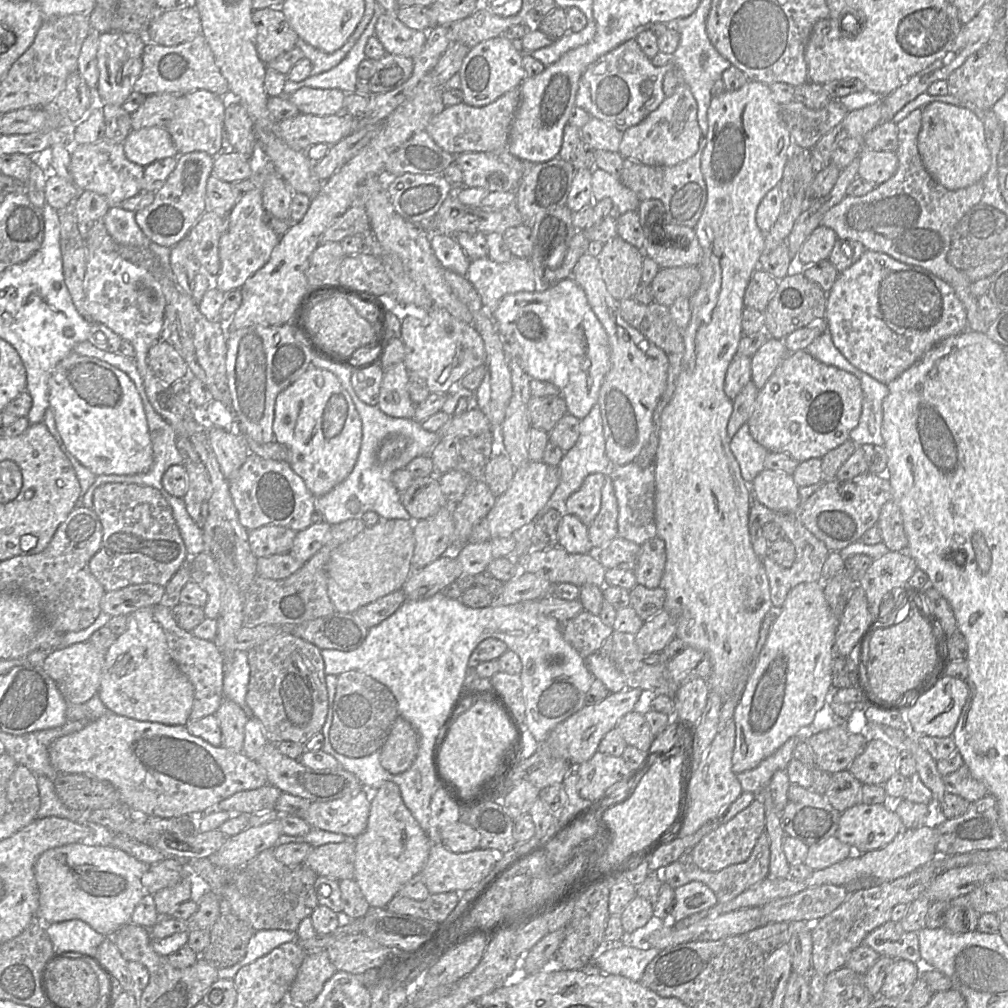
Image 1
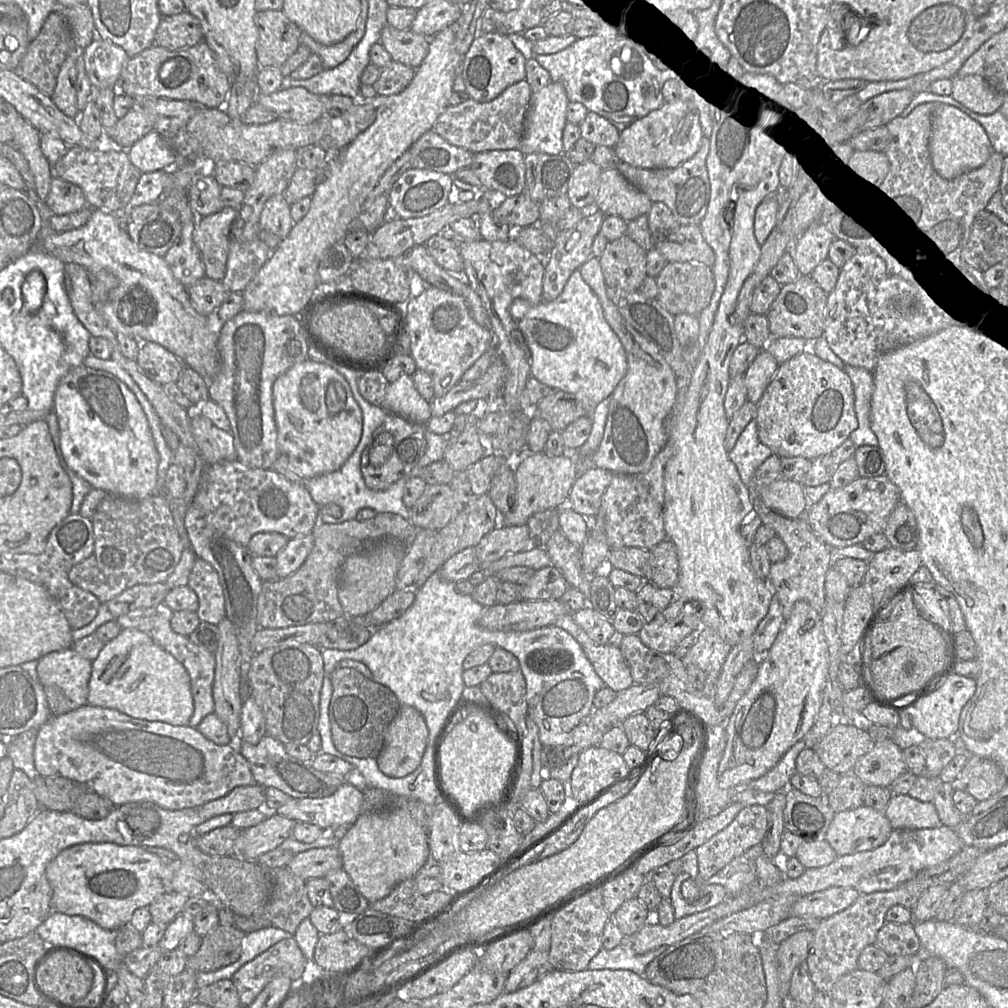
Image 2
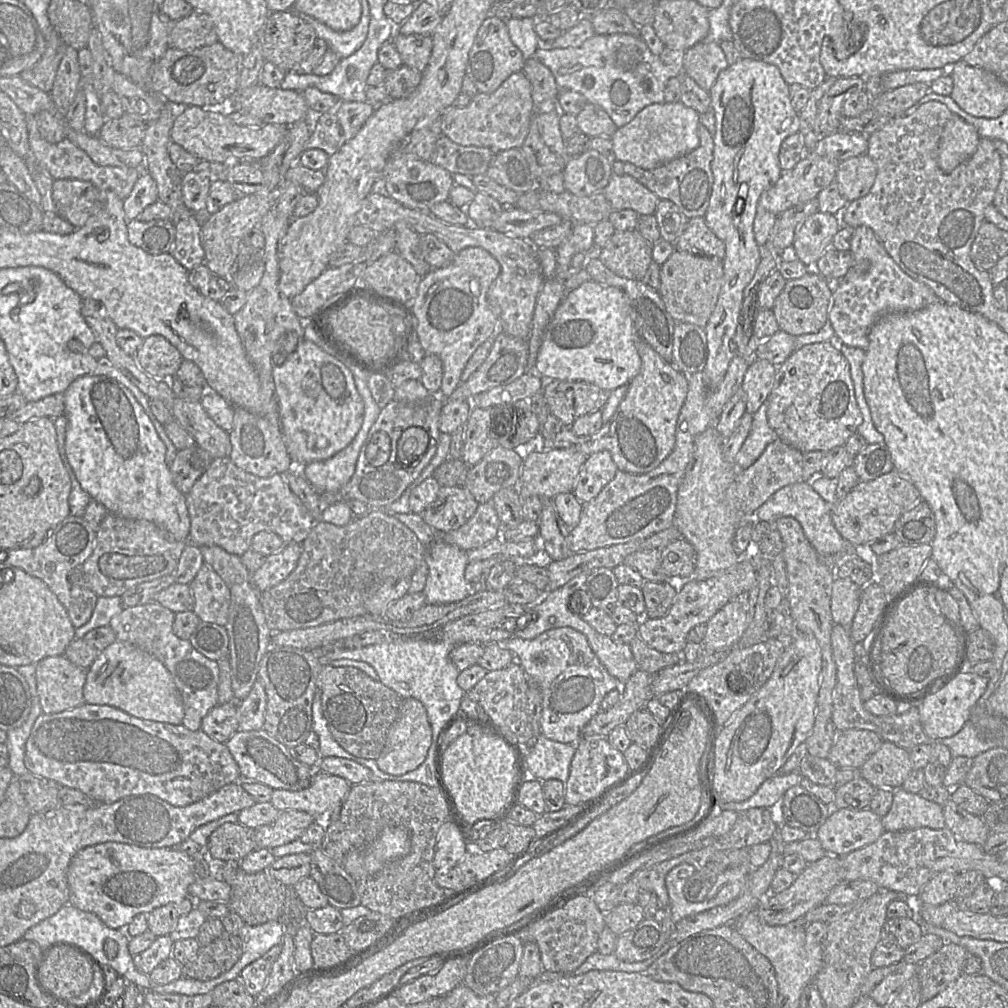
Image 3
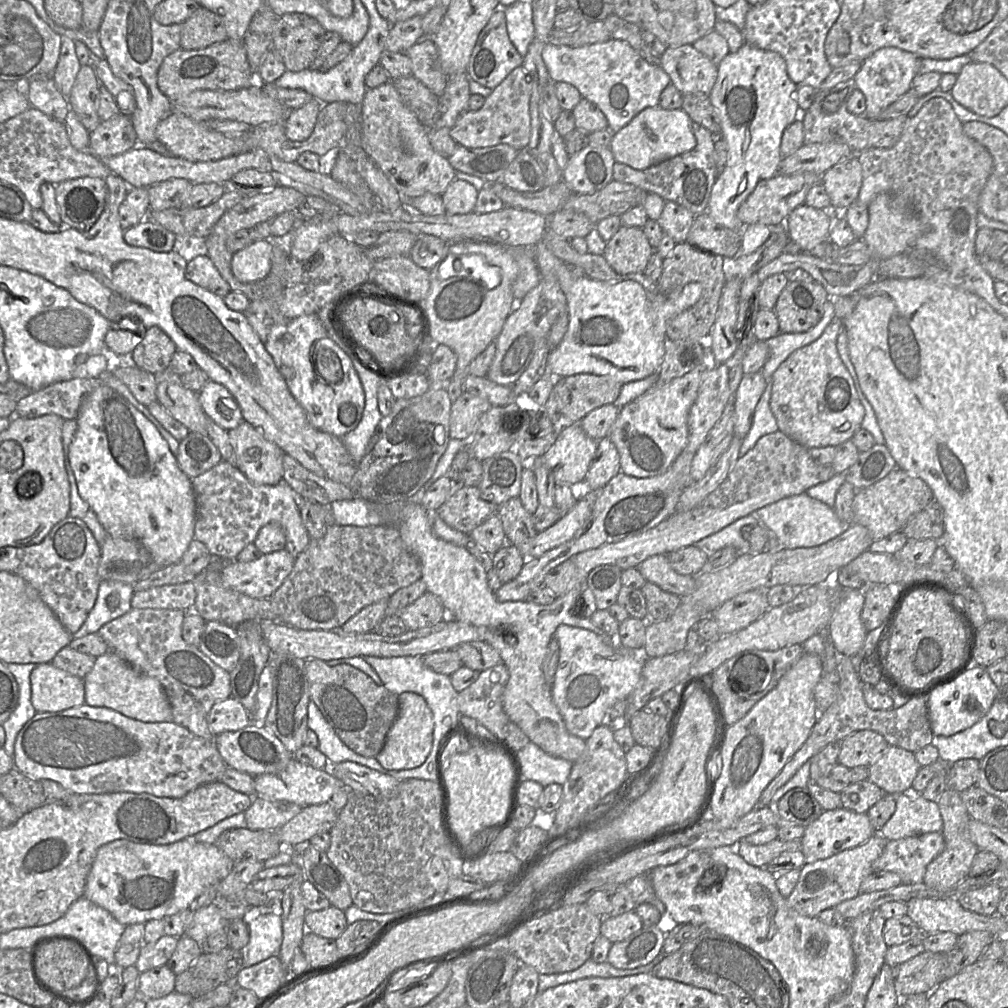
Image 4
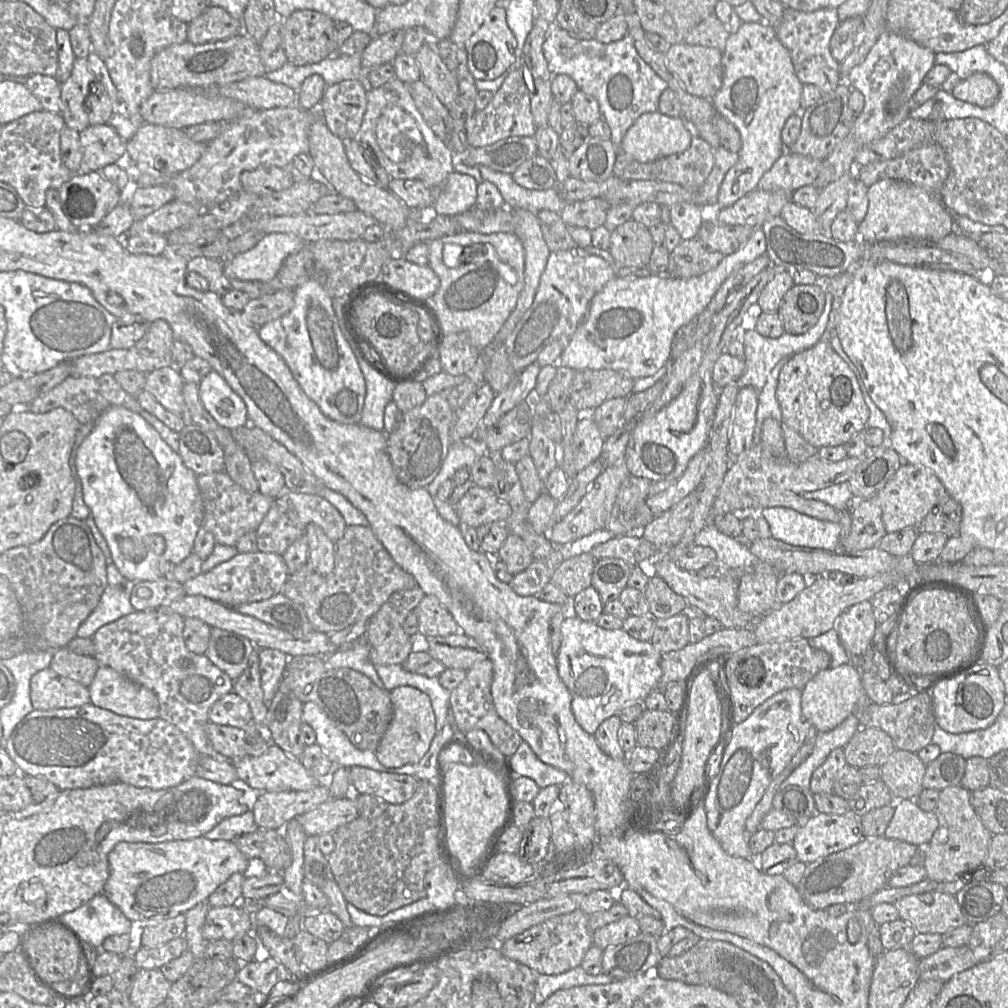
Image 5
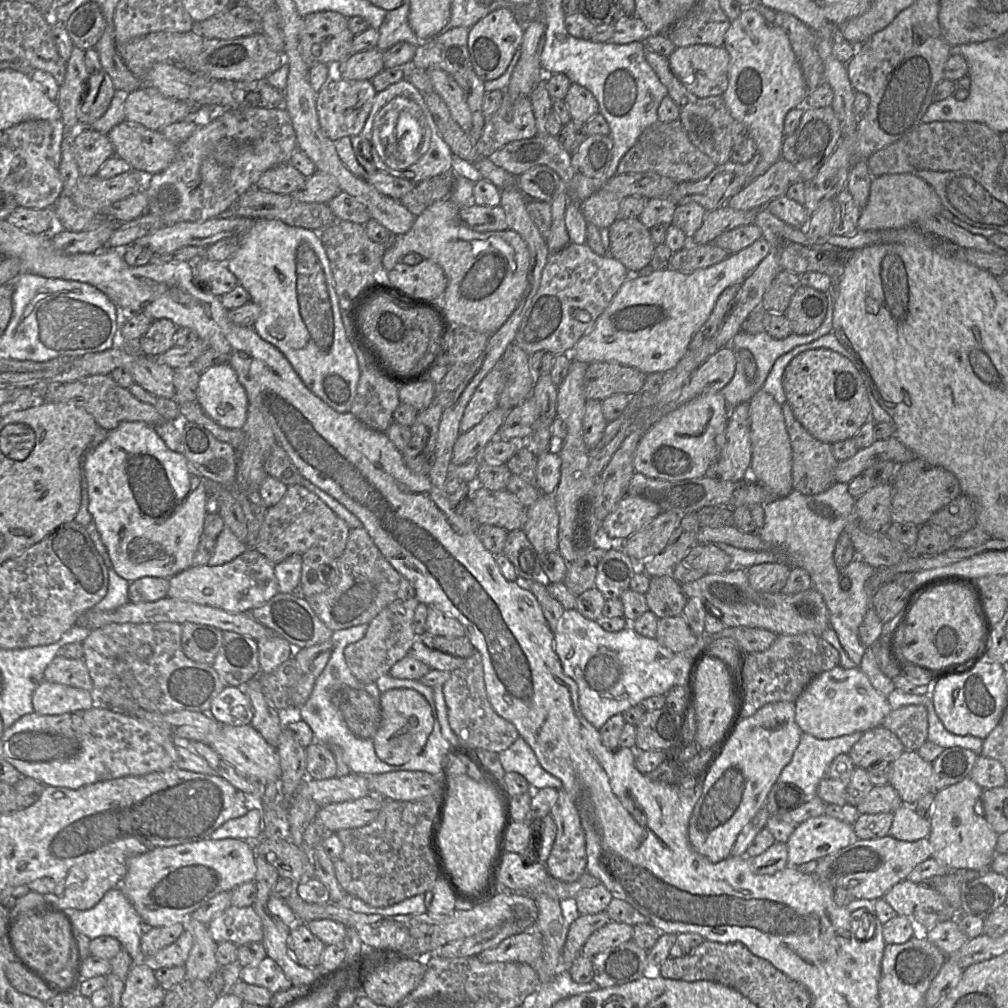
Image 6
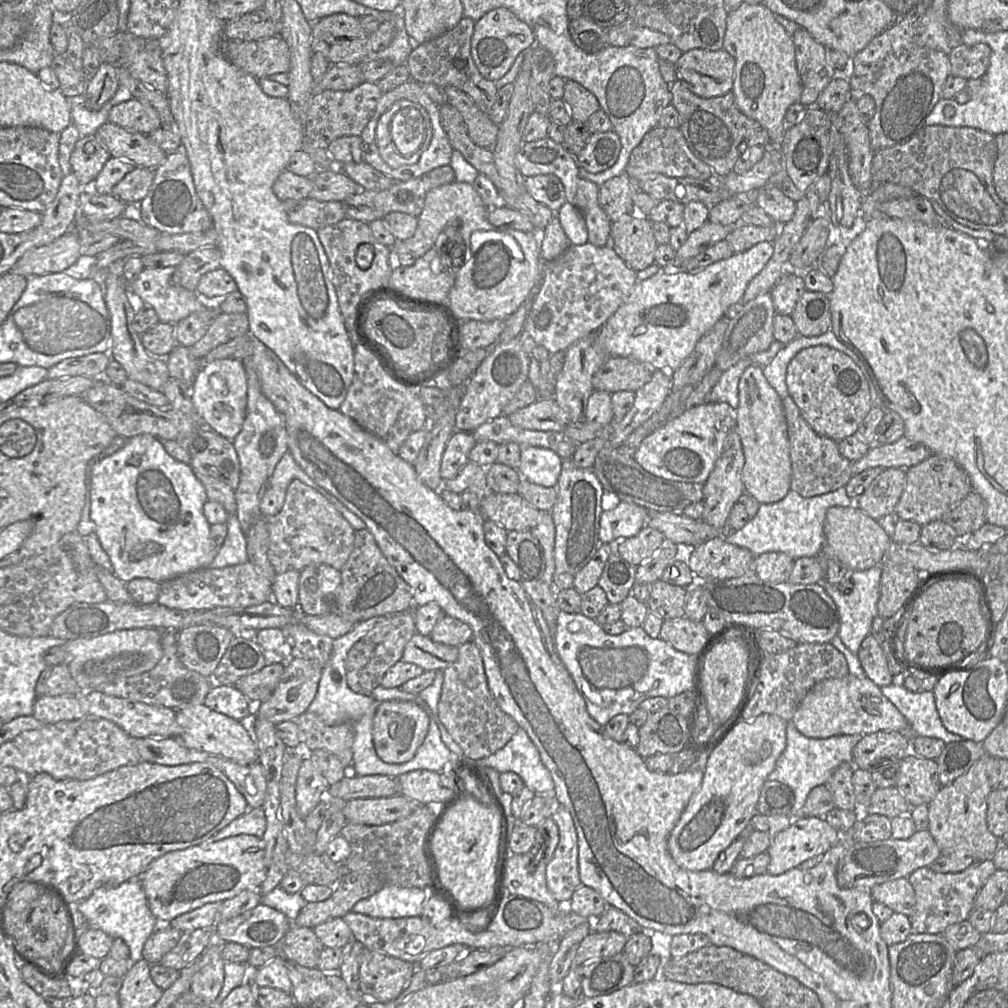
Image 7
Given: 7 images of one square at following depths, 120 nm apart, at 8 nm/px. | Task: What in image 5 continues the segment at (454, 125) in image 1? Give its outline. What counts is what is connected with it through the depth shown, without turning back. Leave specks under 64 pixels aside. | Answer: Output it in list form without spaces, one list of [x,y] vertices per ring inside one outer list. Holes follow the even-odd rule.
[[[520,69],[511,71],[489,104],[483,110],[476,110],[465,123],[466,142],[469,147],[483,147],[509,137],[534,136],[536,130],[529,91]]]

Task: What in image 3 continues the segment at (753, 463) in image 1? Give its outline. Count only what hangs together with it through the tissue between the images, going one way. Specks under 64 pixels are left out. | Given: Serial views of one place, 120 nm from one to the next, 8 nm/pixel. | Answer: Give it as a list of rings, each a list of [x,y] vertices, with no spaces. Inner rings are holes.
[[[765,401],[753,415],[749,434],[735,457],[734,464],[737,469],[749,468],[761,456],[767,445],[777,439],[777,434],[768,424]]]

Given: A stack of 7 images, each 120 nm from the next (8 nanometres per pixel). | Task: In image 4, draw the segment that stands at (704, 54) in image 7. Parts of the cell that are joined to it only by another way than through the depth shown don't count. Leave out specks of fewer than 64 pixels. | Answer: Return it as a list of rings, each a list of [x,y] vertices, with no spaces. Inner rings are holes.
[[[690,44],[668,47],[660,57],[660,66],[682,95],[710,95],[718,77],[718,66]]]

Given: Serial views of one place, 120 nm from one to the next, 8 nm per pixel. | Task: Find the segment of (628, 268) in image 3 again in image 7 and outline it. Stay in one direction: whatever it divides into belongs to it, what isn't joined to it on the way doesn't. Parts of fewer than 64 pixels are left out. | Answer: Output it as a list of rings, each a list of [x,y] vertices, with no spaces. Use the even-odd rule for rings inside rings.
[[[632,212],[622,215],[612,222],[611,236],[614,251],[636,272],[655,263],[658,243],[648,217]]]

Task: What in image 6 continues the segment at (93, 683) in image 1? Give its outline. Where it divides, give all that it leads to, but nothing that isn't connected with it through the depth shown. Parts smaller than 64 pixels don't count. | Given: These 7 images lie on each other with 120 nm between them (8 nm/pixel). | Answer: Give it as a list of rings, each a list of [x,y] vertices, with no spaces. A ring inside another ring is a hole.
[[[42,680],[32,695],[35,713],[41,715],[61,715],[79,710],[87,710],[97,704],[93,690]]]

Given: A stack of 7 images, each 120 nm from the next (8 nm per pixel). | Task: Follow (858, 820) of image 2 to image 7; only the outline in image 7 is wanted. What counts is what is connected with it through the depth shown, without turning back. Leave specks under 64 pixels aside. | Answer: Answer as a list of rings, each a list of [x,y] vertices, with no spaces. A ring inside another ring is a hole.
[[[804,817],[794,819],[793,823],[787,829],[772,838],[771,845],[767,850],[770,856],[770,862],[766,873],[780,875],[792,868],[798,867],[810,858],[823,856],[838,842],[840,835],[825,818]]]

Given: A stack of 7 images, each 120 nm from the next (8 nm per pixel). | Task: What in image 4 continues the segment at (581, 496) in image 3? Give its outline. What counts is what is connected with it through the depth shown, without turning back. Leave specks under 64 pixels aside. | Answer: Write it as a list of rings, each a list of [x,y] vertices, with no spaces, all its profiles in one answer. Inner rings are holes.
[[[609,437],[599,440],[595,457],[585,477],[587,489],[602,490],[620,472],[620,455],[616,446]]]

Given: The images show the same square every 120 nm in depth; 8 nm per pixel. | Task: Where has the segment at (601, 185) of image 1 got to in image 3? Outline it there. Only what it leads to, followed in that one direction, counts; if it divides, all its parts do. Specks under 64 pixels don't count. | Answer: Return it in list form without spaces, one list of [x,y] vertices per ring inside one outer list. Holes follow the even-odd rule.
[[[612,174],[602,191],[613,211],[631,209],[639,216],[653,215],[660,199],[629,175]]]

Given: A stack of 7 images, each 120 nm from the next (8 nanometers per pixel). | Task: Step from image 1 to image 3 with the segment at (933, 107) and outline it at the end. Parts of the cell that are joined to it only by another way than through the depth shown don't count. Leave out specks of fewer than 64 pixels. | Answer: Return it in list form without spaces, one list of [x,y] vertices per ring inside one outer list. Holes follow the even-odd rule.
[[[953,113],[946,123],[938,153],[938,165],[944,173],[950,173],[969,159],[976,151],[980,136],[974,126]]]

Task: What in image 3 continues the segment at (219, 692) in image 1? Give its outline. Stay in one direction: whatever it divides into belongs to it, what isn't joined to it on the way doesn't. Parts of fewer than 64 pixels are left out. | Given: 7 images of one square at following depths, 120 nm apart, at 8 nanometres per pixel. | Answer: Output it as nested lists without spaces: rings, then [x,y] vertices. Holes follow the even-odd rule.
[[[151,601],[123,610],[112,617],[109,626],[117,640],[130,643],[151,654],[169,671],[180,694],[184,707],[182,725],[191,731],[201,730],[202,719],[218,705],[218,683],[220,669],[218,661],[211,660],[196,650],[189,640],[177,637],[173,631],[175,620],[173,611],[160,603]]]

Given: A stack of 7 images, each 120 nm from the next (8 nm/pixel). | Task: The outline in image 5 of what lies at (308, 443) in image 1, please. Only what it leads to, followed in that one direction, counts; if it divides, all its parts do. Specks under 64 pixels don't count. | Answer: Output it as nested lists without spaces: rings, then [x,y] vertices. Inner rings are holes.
[[[315,280],[303,283],[293,292],[292,309],[282,317],[257,327],[259,337],[282,357],[304,393],[318,405],[326,417],[343,424],[359,423],[366,395],[365,379],[354,356],[354,350],[339,326],[332,298]]]

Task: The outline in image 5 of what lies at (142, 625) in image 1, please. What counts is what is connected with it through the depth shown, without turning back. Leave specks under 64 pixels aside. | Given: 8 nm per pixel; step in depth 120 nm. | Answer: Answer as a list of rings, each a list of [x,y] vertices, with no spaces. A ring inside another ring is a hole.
[[[108,666],[98,667],[88,689],[91,704],[98,707],[132,718],[159,718],[156,694]]]

